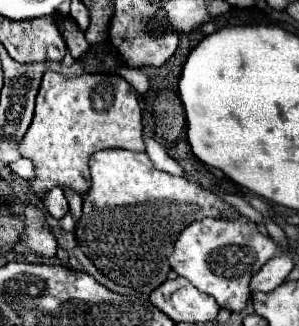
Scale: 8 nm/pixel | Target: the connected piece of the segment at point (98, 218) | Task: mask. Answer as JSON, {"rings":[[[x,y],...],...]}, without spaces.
{"rings":[[[119,148],[99,150],[89,158],[89,168],[91,168],[91,186],[83,196],[83,216],[75,228],[79,248],[107,278],[145,294],[153,292],[159,284],[167,280],[167,272],[171,270],[167,256],[173,250],[173,242],[179,230],[183,230],[193,220],[239,216],[239,212],[231,204],[221,200],[217,194],[197,184],[191,184],[185,178],[157,170],[145,152],[131,152]]]}

